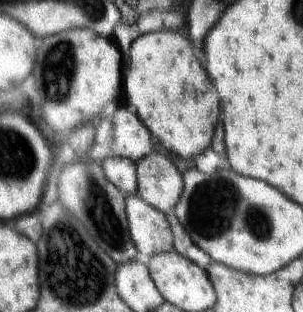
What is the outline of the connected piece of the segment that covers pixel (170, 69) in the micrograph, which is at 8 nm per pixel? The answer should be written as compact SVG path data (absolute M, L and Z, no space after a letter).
M170 30L148 32L134 40L129 55L125 58L123 102L136 107L136 115L144 122L149 132L160 140L162 147L168 149L170 153L176 153L182 159L196 158L210 145L214 133L212 121L218 119L218 111L220 111L218 93L210 83L212 81L208 79L202 63L194 54L185 32Z

